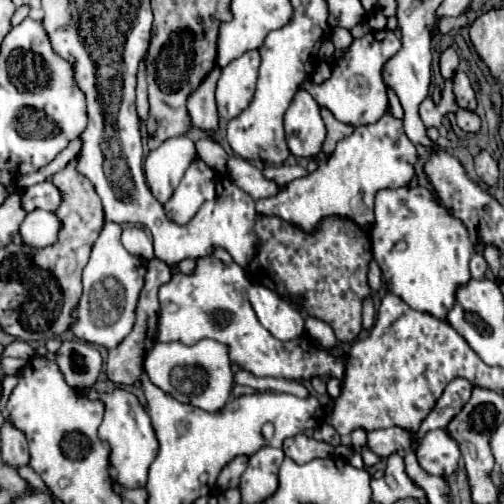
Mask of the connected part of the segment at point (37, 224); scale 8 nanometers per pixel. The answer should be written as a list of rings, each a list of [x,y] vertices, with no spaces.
[[[28,213],[20,225],[20,237],[26,245],[42,249],[56,243],[60,227],[56,213]]]

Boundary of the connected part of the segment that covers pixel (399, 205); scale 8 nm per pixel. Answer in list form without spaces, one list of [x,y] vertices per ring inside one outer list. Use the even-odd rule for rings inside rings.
[[[396,187],[380,189],[374,199],[376,221],[370,229],[372,253],[376,263],[384,273],[388,291],[402,297],[412,309],[430,313],[432,317],[446,319],[450,305],[454,303],[454,289],[470,281],[468,261],[474,255],[474,243],[468,237],[468,229],[460,219],[456,219],[444,205],[438,203],[436,191],[430,187]]]

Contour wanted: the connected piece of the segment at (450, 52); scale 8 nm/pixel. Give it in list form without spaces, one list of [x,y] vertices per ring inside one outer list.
[[[444,49],[440,53],[440,73],[444,79],[452,79],[459,65],[459,57],[454,49]]]

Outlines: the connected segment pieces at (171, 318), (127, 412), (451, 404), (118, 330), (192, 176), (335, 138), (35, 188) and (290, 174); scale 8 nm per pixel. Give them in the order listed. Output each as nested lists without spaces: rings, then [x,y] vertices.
[[[214,255],[198,257],[192,275],[174,273],[158,291],[160,313],[156,337],[162,343],[180,341],[194,345],[200,339],[214,339],[228,347],[230,361],[256,377],[284,377],[294,381],[310,381],[312,377],[344,379],[344,355],[328,353],[316,347],[310,339],[280,341],[274,339],[258,321],[250,301],[244,269],[238,263],[224,263]]]
[[[120,387],[114,389],[112,393],[98,393],[96,389],[88,389],[86,397],[100,399],[106,405],[104,421],[98,429],[98,437],[110,445],[108,461],[110,461],[116,481],[126,489],[144,487],[148,479],[148,467],[158,453],[158,439],[156,439],[148,411],[144,409],[144,405],[138,401],[136,395]]]
[[[454,379],[444,389],[444,393],[438,397],[438,401],[432,407],[432,411],[428,413],[428,417],[422,421],[416,439],[422,439],[424,433],[430,429],[444,429],[448,425],[448,421],[452,421],[458,415],[458,411],[462,409],[462,405],[470,399],[470,391],[472,391],[470,381]]]
[[[108,221],[104,225],[100,237],[96,239],[90,261],[82,273],[84,293],[78,303],[78,309],[74,311],[76,325],[72,327],[72,331],[78,339],[94,343],[94,345],[102,345],[106,349],[118,347],[122,343],[122,339],[130,333],[130,329],[134,325],[136,301],[144,287],[144,273],[146,273],[144,261],[130,255],[122,247],[120,233],[122,233],[122,227],[118,223]]]
[[[202,159],[192,161],[174,195],[164,205],[168,219],[176,225],[186,225],[198,213],[200,205],[206,201],[204,191],[212,189],[214,181],[216,173]]]
[[[322,109],[322,119],[324,119],[326,129],[328,129],[326,141],[324,141],[324,145],[322,145],[322,153],[324,153],[324,155],[330,155],[330,153],[334,151],[334,147],[336,147],[336,143],[338,143],[342,137],[350,135],[350,133],[354,131],[354,127],[348,125],[348,123],[338,121],[328,109]]]
[[[52,181],[32,185],[22,195],[22,205],[26,211],[30,211],[30,209],[56,211],[60,207],[60,203],[62,203],[62,193],[56,189],[56,185]]]
[[[280,165],[280,167],[264,167],[262,175],[270,181],[276,181],[280,187],[284,187],[286,183],[294,181],[296,177],[304,177],[306,169],[302,169],[300,165]]]

